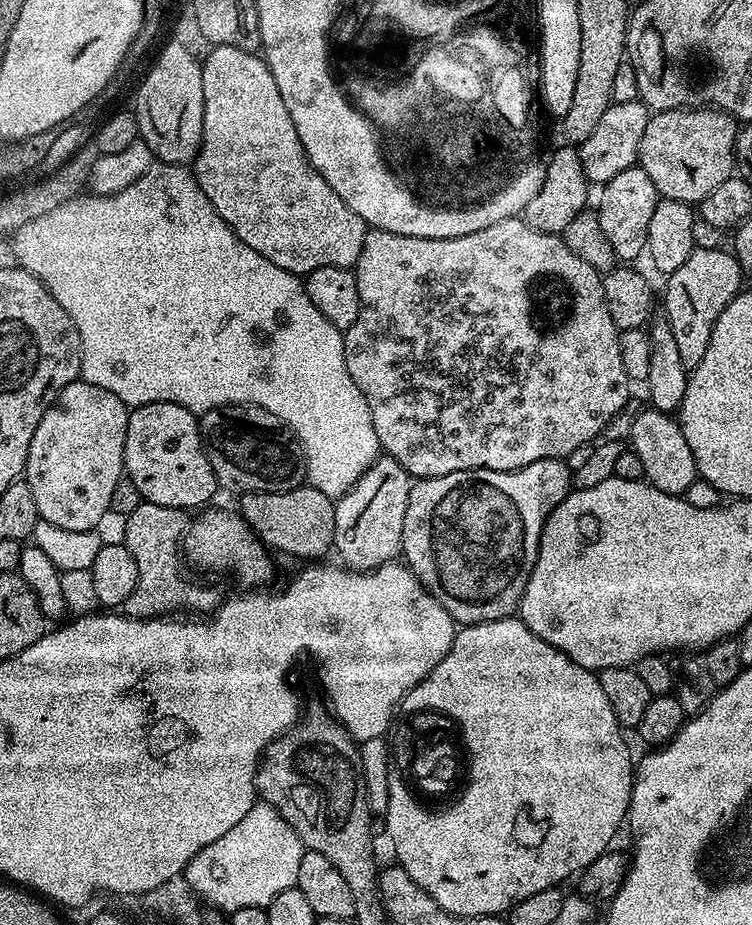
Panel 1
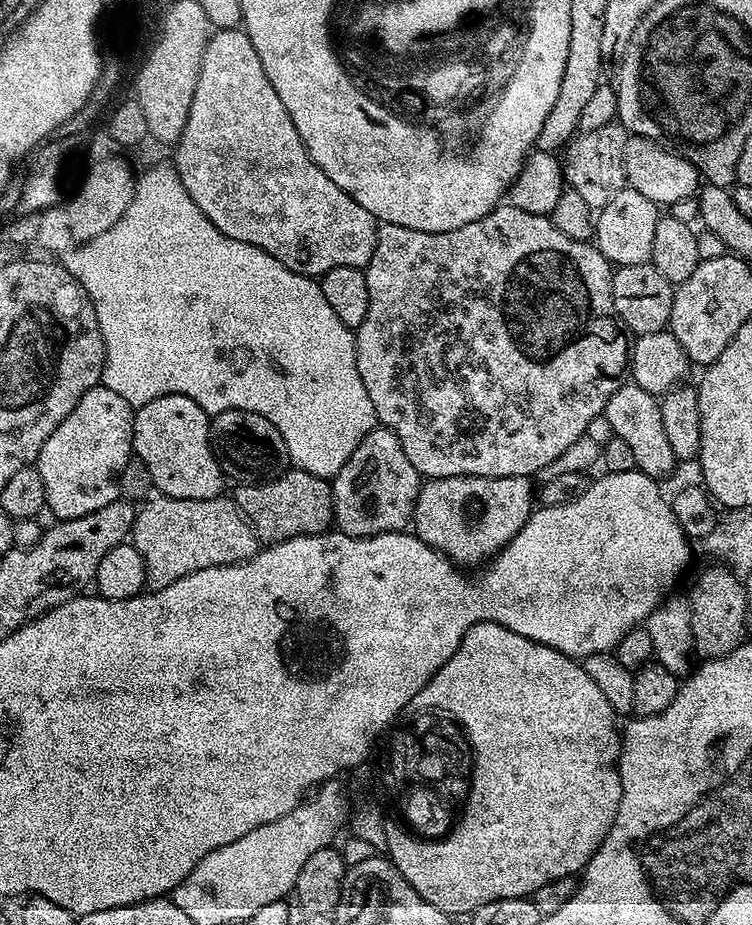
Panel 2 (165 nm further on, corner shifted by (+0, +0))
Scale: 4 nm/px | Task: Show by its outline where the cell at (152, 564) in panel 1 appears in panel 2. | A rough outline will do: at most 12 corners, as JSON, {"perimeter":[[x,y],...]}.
{"perimeter":[[156,494],[130,543],[157,592],[262,547],[235,499]]}

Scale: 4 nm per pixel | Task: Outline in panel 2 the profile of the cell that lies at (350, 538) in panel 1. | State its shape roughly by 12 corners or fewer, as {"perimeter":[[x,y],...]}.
{"perimeter":[[377,426],[331,477],[335,527],[403,532],[422,477]]}

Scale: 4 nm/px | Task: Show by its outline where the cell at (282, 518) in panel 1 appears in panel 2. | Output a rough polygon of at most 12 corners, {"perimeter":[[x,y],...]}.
{"perimeter":[[293,467],[241,483],[261,545],[333,527],[332,486]]}

